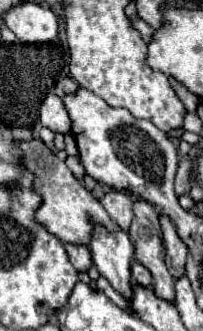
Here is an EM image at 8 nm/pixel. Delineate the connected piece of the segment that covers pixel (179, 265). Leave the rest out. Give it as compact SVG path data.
M161 215L161 229L163 229L163 245L167 249L167 267L169 273L179 279L185 275L185 257L187 257L187 245L179 239L175 225L169 221L169 217Z

